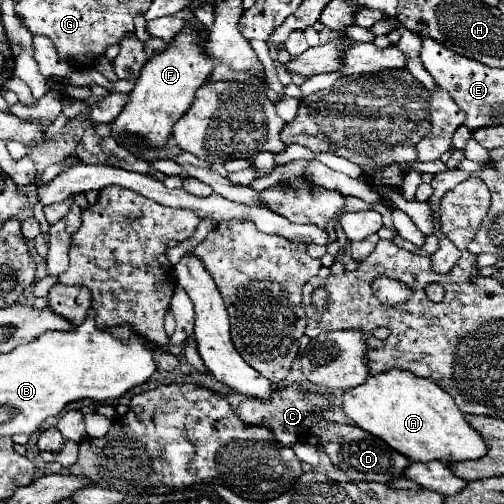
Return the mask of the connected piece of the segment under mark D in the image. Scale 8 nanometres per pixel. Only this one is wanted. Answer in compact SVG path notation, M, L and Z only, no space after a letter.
M327 420L319 422L317 426L313 426L311 430L321 446L325 448L325 452L329 454L331 462L335 466L339 466L349 478L351 482L359 482L359 480L369 480L369 482L389 482L395 478L401 478L401 472L411 464L409 458L405 458L403 454L395 452L393 448L389 448L383 440L375 438L373 434L365 432L359 426L349 426L349 424L329 424Z

